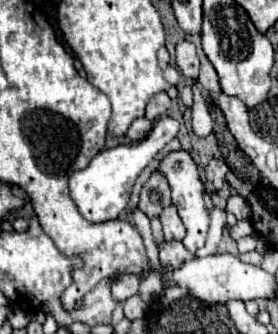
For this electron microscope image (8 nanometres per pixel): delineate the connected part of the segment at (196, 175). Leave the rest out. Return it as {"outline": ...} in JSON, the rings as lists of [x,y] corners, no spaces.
{"outline":[[[176,150],[176,152],[168,152],[158,168],[156,168],[162,176],[166,176],[170,188],[172,188],[172,200],[174,200],[174,206],[178,210],[178,216],[182,218],[184,226],[188,228],[188,234],[186,238],[182,240],[184,246],[192,252],[196,252],[200,246],[204,246],[206,242],[206,234],[208,234],[208,224],[210,224],[210,214],[204,206],[204,184],[200,180],[200,170],[196,166],[196,162],[192,160],[190,152],[186,150]]]}

